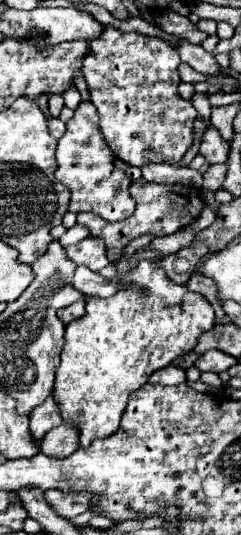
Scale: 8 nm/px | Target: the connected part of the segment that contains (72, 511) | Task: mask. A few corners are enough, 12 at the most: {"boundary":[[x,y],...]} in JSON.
{"boundary":[[47,490],[47,502],[75,518],[89,510],[93,494]]}

